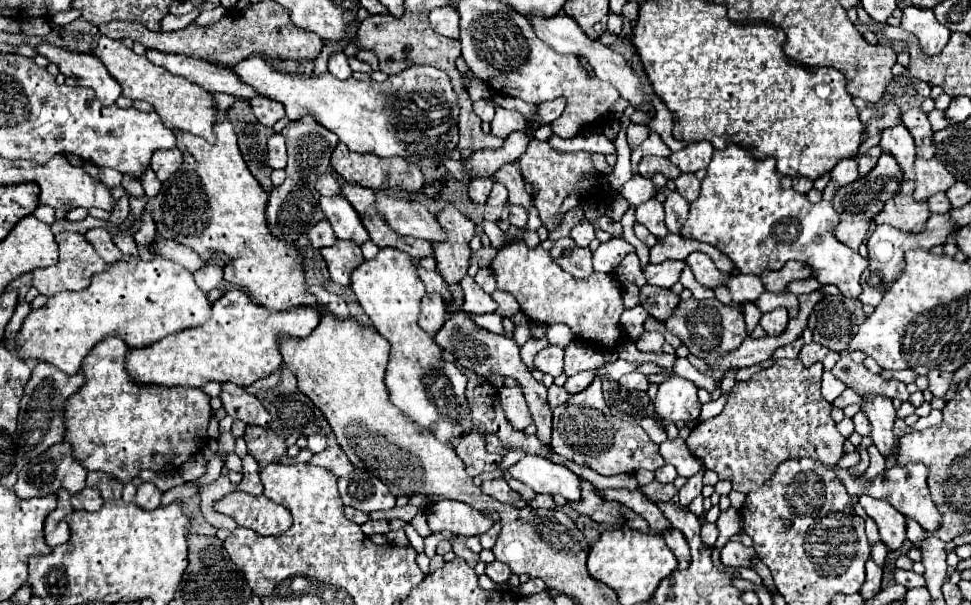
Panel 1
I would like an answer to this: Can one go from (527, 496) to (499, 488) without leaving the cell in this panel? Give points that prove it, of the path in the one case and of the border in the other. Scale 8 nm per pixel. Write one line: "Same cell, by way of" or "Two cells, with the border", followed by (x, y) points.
Two cells, with the border (507, 477), (509, 485), (517, 493), (520, 493), (521, 499), (525, 501), (527, 507)

